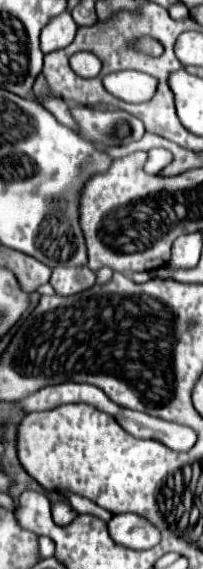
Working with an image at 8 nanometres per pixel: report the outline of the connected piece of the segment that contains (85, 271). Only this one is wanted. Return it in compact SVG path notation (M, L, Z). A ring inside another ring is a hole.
M86 265L82 267L56 267L50 277L50 285L58 295L76 295L94 285L94 271Z

